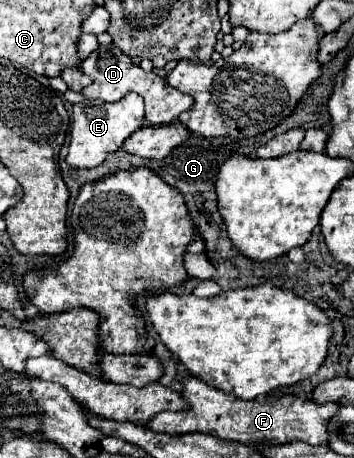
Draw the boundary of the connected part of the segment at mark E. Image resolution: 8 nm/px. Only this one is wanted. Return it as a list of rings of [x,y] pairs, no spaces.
[[[127,93],[115,103],[105,101],[83,101],[75,103],[71,109],[71,143],[67,153],[67,163],[71,167],[91,169],[107,159],[109,153],[117,151],[121,143],[143,125],[143,99],[137,93]]]

